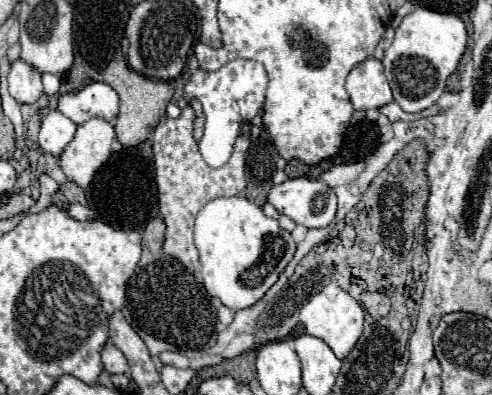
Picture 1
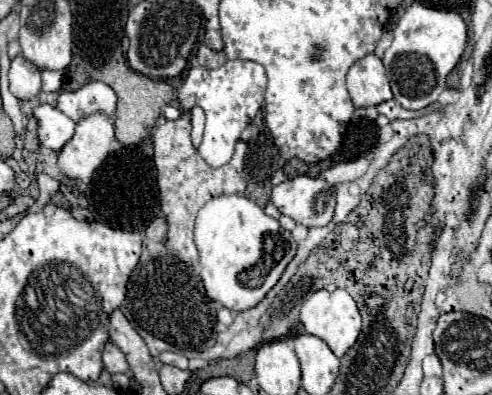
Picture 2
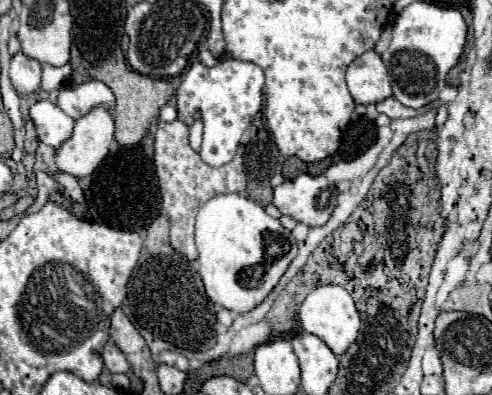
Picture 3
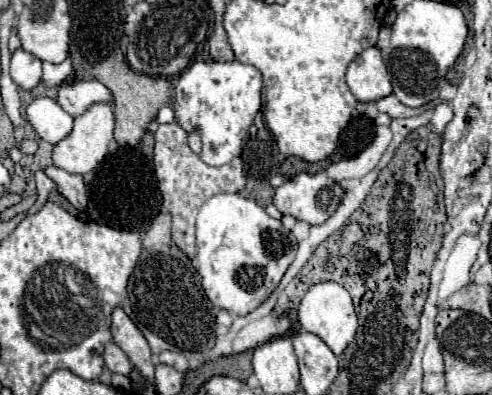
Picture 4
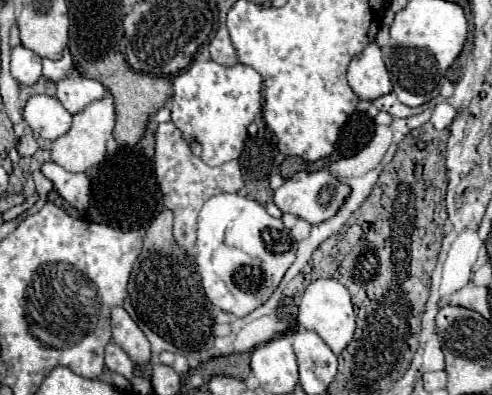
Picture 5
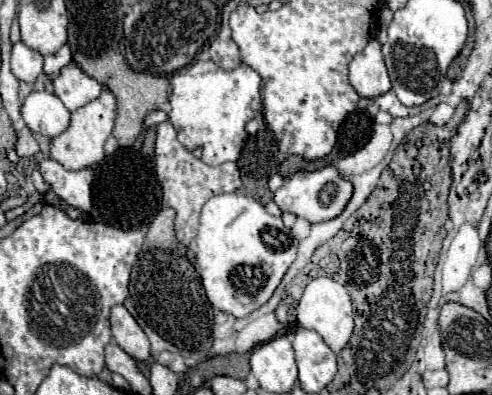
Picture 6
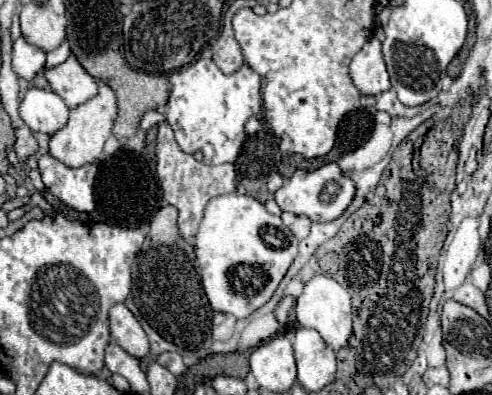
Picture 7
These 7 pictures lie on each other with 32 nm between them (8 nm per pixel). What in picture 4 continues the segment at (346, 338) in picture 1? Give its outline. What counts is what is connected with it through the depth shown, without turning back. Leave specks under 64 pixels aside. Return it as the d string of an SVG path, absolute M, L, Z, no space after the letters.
M336 282L314 284L302 298L302 304L298 308L298 320L304 330L322 338L336 356L340 356L346 350L346 346L354 340L358 330L358 314L354 310L352 298L348 290Z

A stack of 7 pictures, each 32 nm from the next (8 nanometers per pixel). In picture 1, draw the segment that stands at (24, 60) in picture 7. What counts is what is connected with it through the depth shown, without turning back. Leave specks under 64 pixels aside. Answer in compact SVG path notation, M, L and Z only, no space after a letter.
M16 60L8 74L8 92L20 104L34 104L44 94L40 74L22 60Z

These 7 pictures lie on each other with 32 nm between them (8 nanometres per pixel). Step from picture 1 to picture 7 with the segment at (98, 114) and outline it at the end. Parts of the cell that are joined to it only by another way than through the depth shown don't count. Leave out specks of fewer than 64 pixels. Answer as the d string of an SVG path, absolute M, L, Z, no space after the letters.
M76 56L52 70L44 70L44 76L68 108L78 108L98 94L98 82L80 66Z

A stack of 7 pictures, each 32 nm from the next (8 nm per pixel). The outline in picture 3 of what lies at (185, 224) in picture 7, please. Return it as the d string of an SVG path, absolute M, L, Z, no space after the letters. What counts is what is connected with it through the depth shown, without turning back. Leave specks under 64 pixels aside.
M182 120L160 122L158 130L154 134L154 140L156 140L154 142L154 164L156 164L158 188L162 194L162 210L170 218L170 246L180 256L184 256L188 262L192 262L198 258L198 252L194 246L196 212L212 196L244 192L246 190L246 174L244 174L244 148L242 146L232 162L228 162L220 168L212 168L198 156L198 152L194 152L190 148L188 132L190 132L190 128Z

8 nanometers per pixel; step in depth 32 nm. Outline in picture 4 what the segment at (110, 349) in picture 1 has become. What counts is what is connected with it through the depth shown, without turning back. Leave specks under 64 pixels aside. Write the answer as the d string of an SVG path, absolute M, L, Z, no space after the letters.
M108 342L106 344L106 350L104 350L104 364L110 372L118 372L118 374L124 374L128 376L132 372L132 364L130 360L126 358L126 354L114 344L114 342Z

